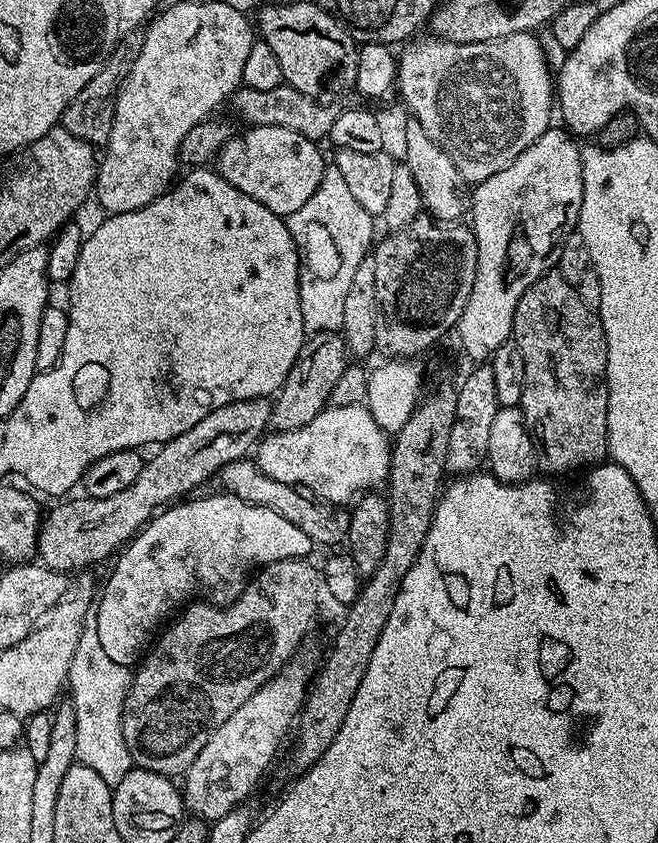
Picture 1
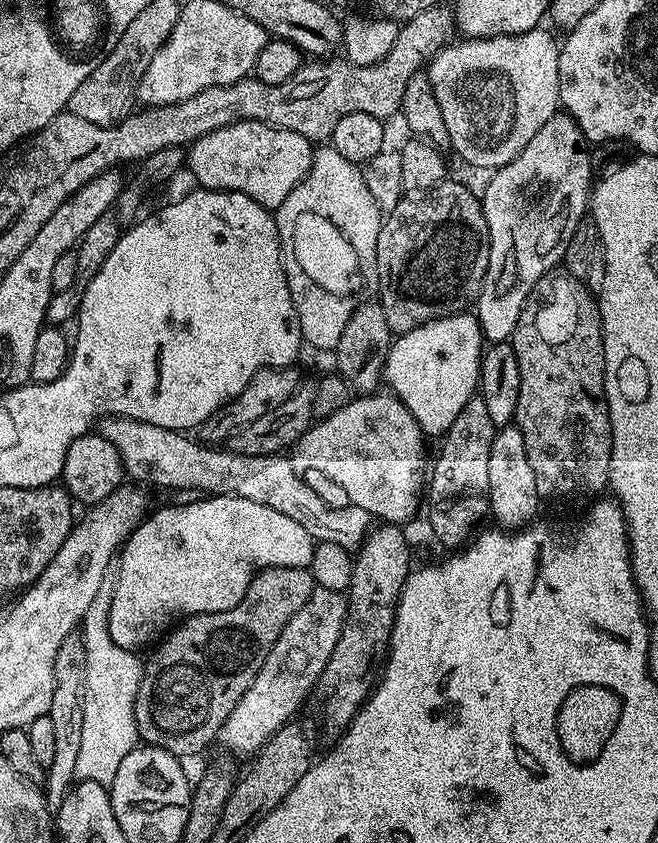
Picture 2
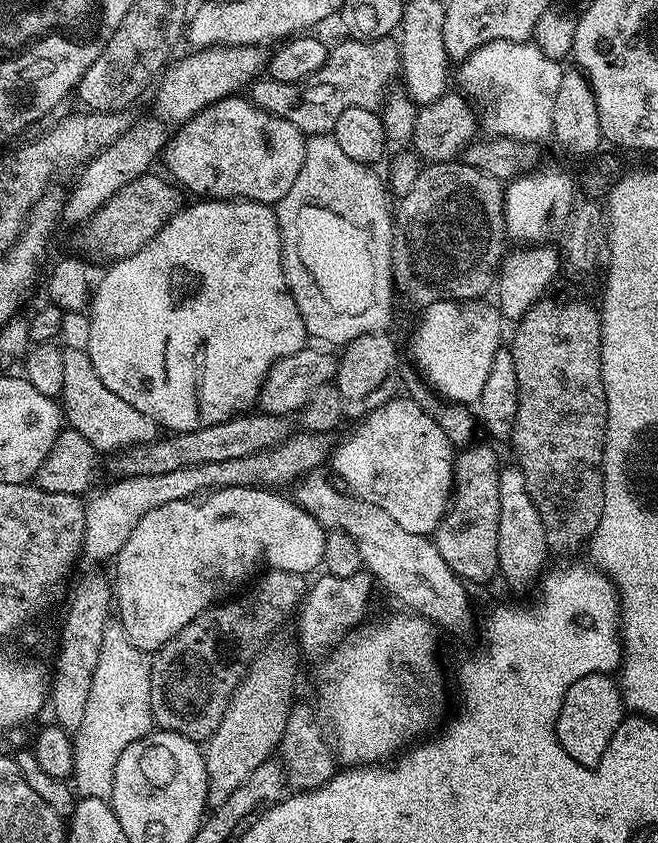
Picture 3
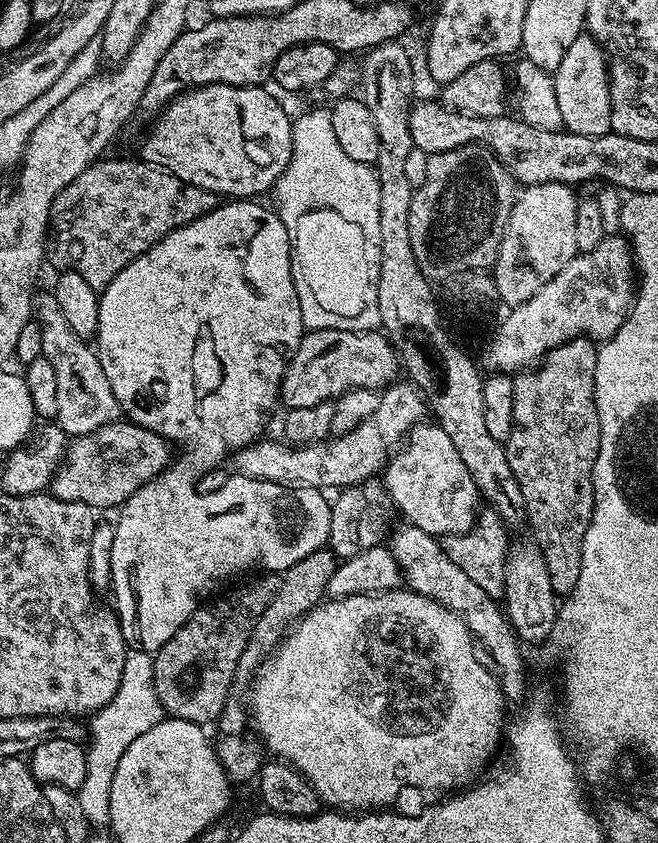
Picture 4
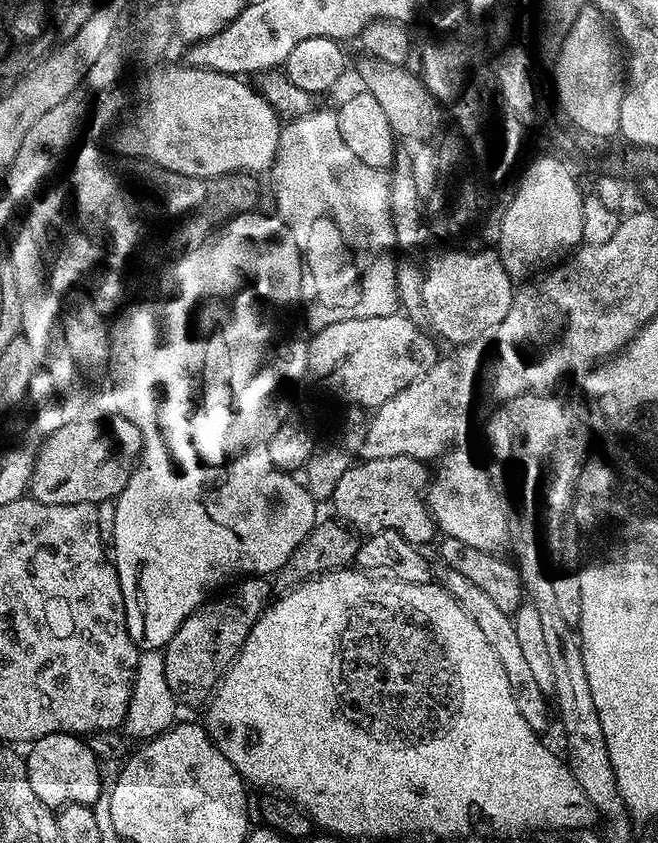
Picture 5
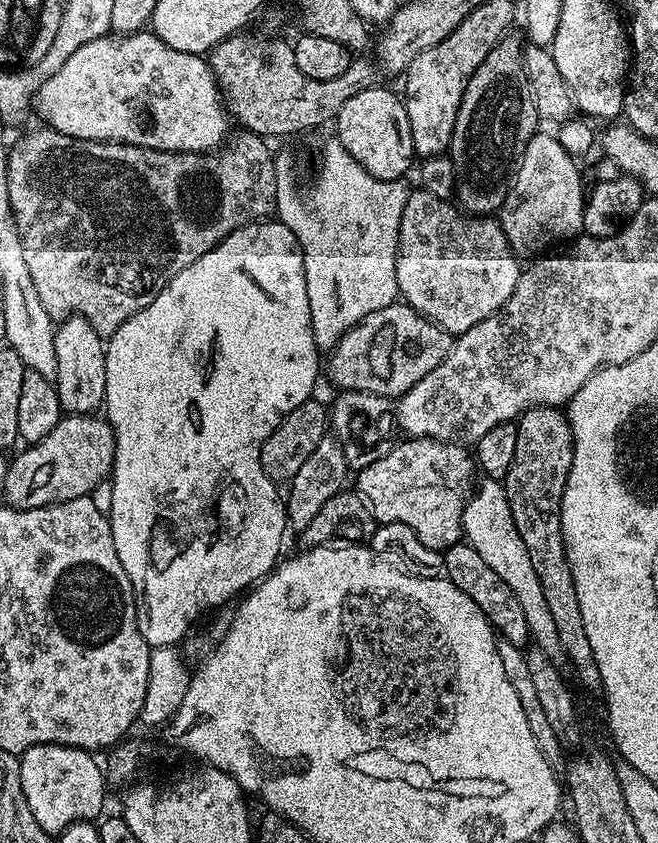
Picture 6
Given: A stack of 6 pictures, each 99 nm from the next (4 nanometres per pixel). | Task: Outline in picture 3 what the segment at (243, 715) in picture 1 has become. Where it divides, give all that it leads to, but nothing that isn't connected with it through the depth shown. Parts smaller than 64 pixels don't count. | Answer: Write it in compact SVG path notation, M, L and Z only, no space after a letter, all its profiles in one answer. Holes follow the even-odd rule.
M361 570L350 574L350 578L338 578L327 574L317 575L316 578L313 584L311 581L299 605L300 629L297 630L296 636L306 651L323 653L335 645L341 633L365 619L364 611L367 610L368 599L372 596L374 577L371 572Z

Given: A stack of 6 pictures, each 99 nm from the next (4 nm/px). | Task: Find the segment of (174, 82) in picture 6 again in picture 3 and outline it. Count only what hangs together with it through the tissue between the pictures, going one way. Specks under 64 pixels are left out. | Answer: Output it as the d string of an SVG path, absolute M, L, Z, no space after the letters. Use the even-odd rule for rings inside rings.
M227 96L179 125L169 135L162 164L168 167L167 175L185 193L193 192L193 197L255 200L257 204L275 206L302 170L306 137L286 118L271 116L251 99L242 97Z

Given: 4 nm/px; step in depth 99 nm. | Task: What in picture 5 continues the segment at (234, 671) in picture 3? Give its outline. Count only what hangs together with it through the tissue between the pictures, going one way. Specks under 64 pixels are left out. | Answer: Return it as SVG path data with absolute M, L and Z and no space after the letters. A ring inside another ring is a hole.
M262 576L241 579L237 583L240 585L233 592L228 592L217 600L205 599L199 608L193 610L190 618L186 618L182 626L178 626L178 634L170 638L162 651L166 662L166 682L170 684L170 690L181 705L203 705L216 691L216 685L236 660L254 622L269 603L267 583L269 581Z

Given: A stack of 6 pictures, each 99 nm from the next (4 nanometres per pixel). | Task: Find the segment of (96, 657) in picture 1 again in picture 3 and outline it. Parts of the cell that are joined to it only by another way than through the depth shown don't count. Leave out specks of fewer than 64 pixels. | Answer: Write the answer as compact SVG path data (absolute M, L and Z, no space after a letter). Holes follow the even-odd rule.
M119 622L107 623L102 634L98 666L90 682L90 698L86 698L86 714L72 741L74 770L70 780L81 797L111 801L114 766L118 766L122 750L126 750L130 742L138 742L138 738L153 731L150 710L151 669L149 653L138 650L138 646L130 642Z

